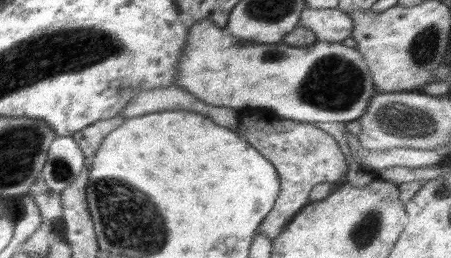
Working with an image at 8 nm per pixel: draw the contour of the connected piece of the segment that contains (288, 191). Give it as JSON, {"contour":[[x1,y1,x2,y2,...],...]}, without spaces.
{"contour":[[249,108,243,109,237,127,239,129,235,131,239,131,238,135,275,166,281,184,273,209,261,221,257,235,277,238,302,206,308,204,309,195,315,185,339,181,347,173,345,155,337,140,314,124,283,119,273,111,263,108]]}

